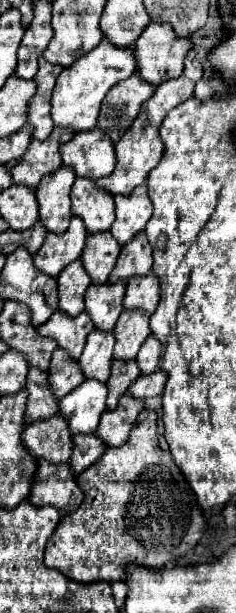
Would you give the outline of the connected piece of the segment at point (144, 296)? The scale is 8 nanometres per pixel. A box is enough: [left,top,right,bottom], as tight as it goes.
[123,273,159,313]

